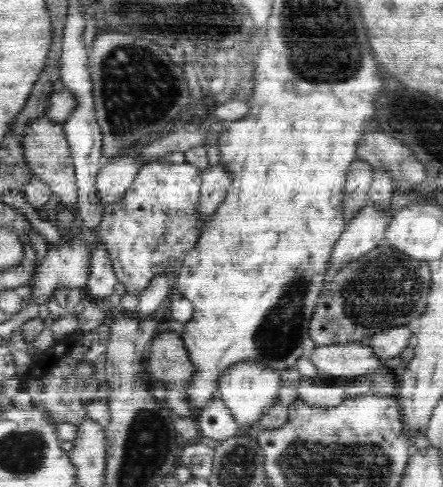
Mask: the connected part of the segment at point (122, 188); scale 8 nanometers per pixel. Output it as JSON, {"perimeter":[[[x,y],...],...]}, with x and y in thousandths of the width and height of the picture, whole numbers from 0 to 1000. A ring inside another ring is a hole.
{"perimeter":[[[296,318],[233,333],[217,368],[219,402],[228,415],[251,419],[273,409],[302,376],[318,335],[327,335],[327,326]]]}

